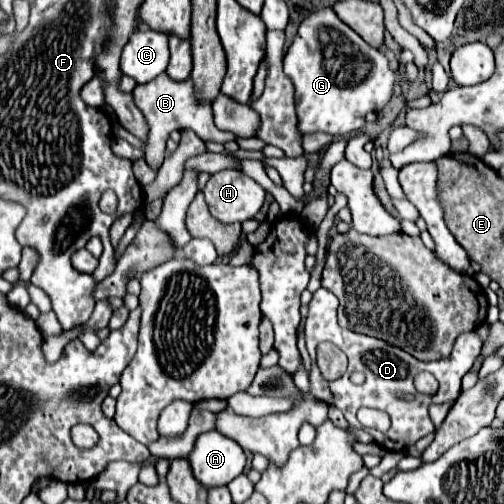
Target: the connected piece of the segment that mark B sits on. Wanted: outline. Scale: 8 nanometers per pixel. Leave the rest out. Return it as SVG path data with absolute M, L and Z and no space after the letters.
M162 73L154 81L148 81L146 85L136 85L132 95L134 95L136 107L142 111L142 115L146 117L146 123L148 123L148 149L146 149L144 157L146 157L146 163L150 165L150 169L154 169L154 171L158 171L162 167L166 139L169 138L170 133L173 131L192 129L202 141L226 143L226 141L236 139L234 133L222 131L222 129L218 129L214 125L210 103L206 103L206 101L200 103L198 101L196 91L194 91L194 83L190 79L178 83L178 81L170 79L166 73Z

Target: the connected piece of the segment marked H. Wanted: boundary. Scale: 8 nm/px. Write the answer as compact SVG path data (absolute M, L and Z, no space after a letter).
M224 169L210 175L202 192L210 213L222 223L252 219L266 197L266 191L240 169Z

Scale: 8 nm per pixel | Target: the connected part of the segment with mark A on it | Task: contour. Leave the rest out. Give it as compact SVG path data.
M206 431L196 439L188 461L196 481L206 489L212 489L228 485L238 477L244 471L246 455L236 441L218 435L216 431Z

